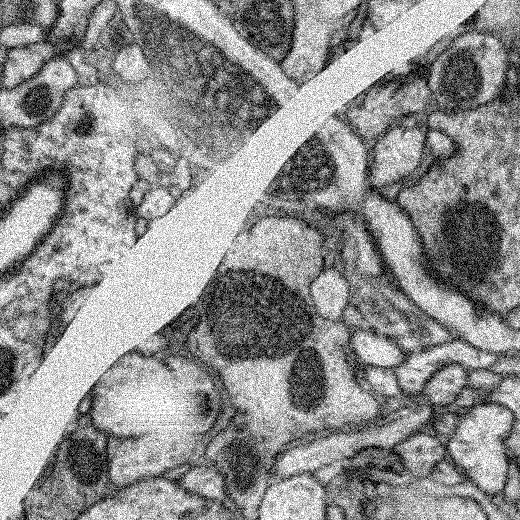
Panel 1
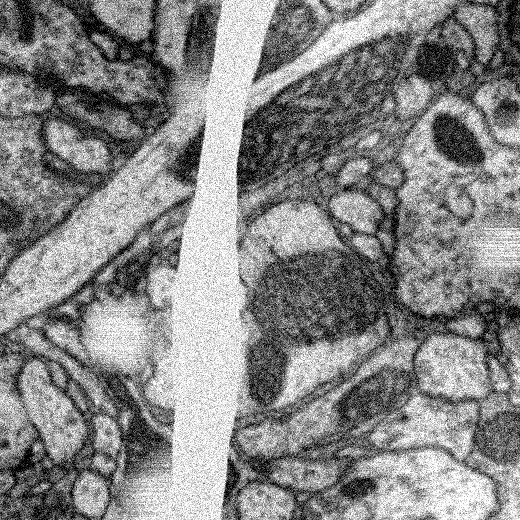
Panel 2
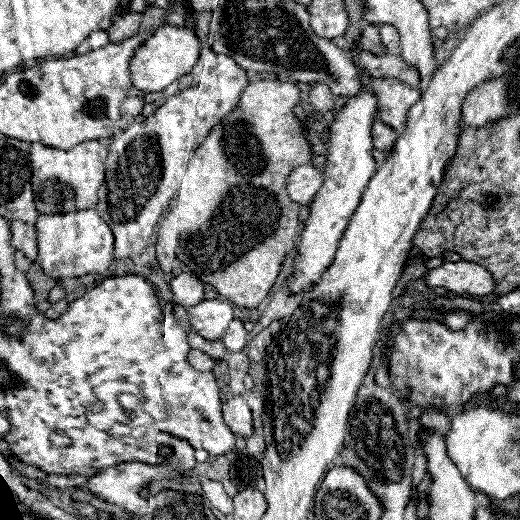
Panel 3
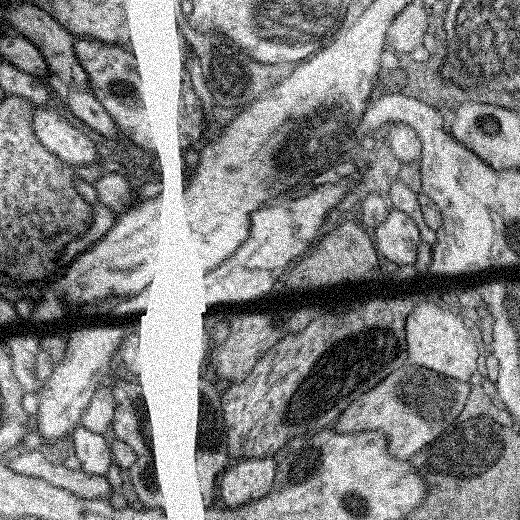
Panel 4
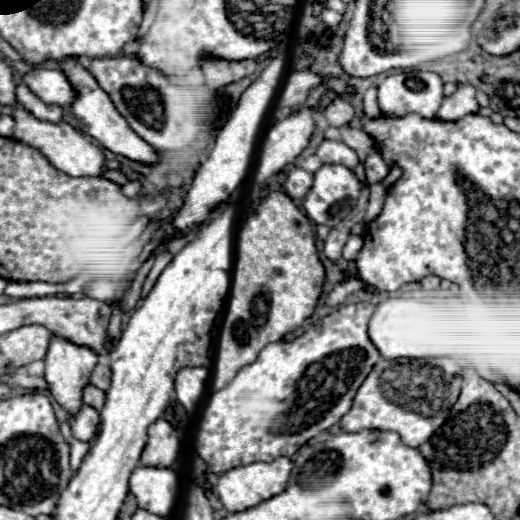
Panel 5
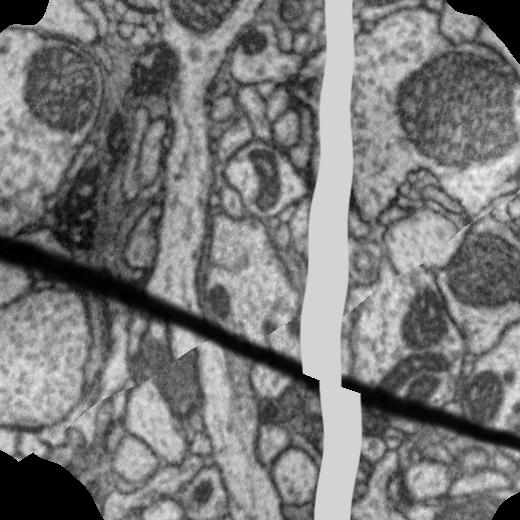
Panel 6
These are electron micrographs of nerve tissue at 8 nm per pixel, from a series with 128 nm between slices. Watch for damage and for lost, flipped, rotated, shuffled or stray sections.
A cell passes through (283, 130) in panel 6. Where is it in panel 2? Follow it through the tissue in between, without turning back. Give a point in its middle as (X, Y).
(390, 176)

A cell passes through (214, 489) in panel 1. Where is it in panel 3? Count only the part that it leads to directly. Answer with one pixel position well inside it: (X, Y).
(132, 105)

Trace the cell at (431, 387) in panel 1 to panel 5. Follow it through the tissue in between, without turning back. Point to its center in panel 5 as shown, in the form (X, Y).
(83, 321)

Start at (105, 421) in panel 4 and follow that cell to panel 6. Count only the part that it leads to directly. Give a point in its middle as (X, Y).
(273, 439)

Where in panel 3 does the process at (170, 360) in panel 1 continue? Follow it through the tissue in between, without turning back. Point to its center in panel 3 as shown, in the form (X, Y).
(146, 164)

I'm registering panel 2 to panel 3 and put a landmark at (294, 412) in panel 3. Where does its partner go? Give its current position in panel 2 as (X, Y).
(351, 85)

